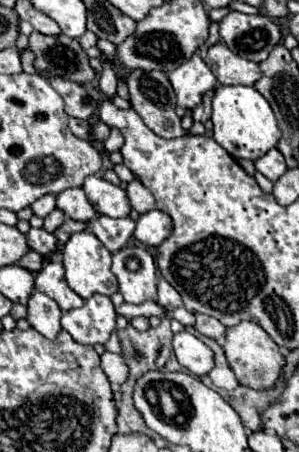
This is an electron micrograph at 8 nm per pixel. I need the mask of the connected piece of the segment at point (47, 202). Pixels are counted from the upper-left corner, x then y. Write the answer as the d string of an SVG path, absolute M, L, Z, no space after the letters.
M46 194L46 196L38 198L30 208L34 210L34 214L36 214L36 216L44 218L44 216L48 216L48 214L56 208L56 196L54 196L54 194Z

